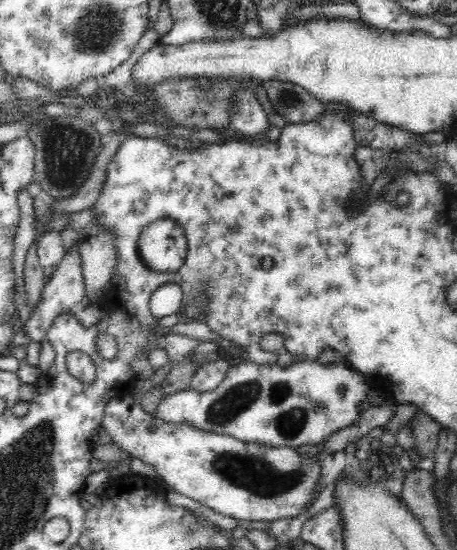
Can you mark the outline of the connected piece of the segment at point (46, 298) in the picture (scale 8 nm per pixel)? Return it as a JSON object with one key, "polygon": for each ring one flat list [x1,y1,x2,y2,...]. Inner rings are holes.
{"polygon":[[79,243,66,252,53,276,50,276,47,280,41,297,39,297,39,302,30,308,29,318,24,322,23,326,23,335,28,340,27,346,31,343,45,342,48,339,47,335,55,318,59,314,63,314,63,312,70,312,71,308,76,304,80,305,80,301,85,297,79,251,77,251,78,246]]}

